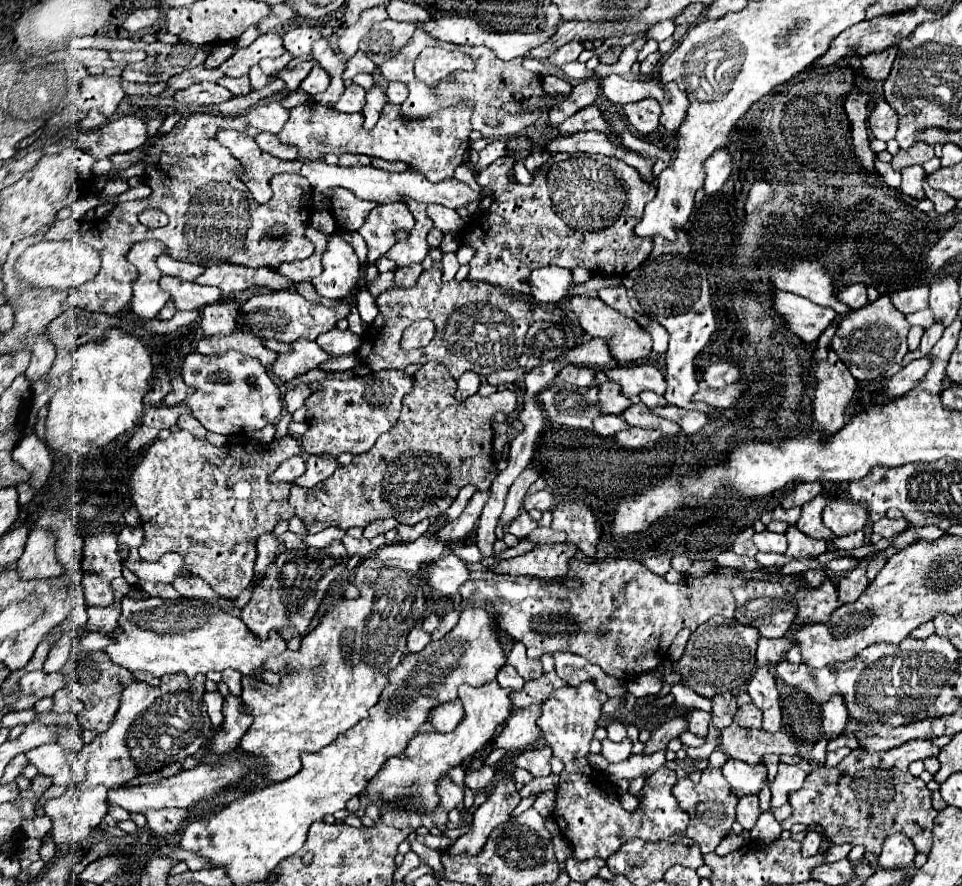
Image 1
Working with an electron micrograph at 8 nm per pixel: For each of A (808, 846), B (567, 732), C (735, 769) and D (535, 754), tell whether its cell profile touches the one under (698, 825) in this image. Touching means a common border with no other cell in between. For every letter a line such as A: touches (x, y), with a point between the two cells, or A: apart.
A: apart
B: touches (678, 803)
C: touches (729, 783)
D: apart

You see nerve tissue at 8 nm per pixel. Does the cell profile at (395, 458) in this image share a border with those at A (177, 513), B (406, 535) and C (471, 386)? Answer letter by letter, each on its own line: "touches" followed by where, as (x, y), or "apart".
A: touches (289, 502)
B: touches (415, 523)
C: touches (455, 392)

